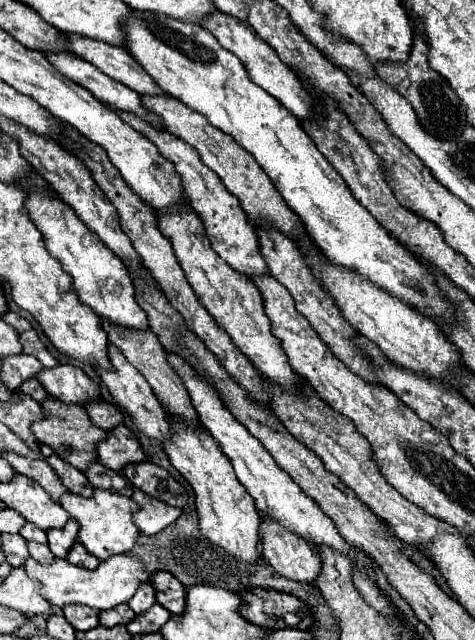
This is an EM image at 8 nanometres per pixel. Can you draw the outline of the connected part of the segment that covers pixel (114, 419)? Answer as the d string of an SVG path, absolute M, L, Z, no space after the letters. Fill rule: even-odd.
M98 400L98 402L90 402L86 404L86 410L88 410L88 416L92 418L92 422L104 430L114 430L116 426L120 426L124 422L124 414L118 406L114 404L108 404L104 400Z

